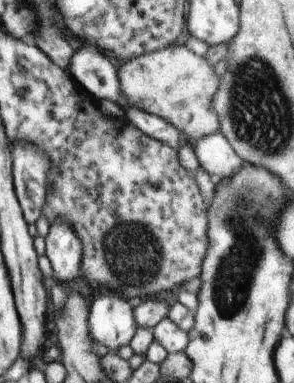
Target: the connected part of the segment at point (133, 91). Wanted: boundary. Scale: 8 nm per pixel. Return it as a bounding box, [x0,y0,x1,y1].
[118,42,220,142]

